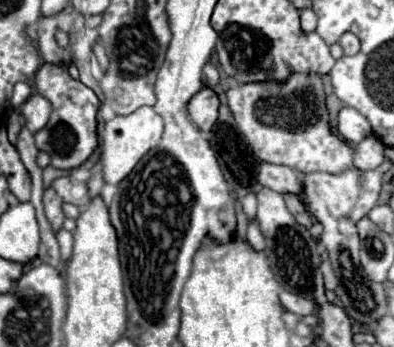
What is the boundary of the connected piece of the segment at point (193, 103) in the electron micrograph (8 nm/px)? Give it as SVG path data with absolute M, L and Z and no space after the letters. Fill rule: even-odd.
M201 88L191 100L189 100L189 118L191 122L203 130L209 132L217 120L217 108L219 108L219 98L211 88Z

